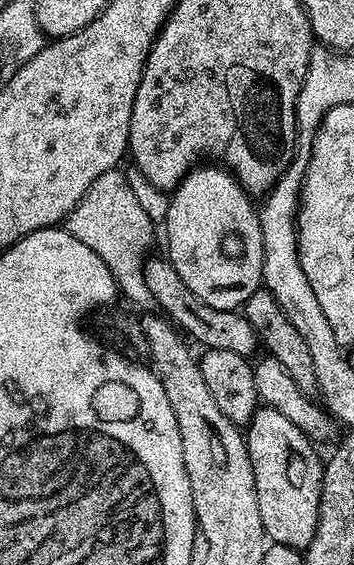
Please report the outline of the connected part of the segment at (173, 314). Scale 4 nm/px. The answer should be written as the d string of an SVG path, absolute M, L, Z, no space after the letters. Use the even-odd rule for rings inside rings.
M166 256L148 257L143 264L145 272L145 284L149 284L149 292L151 293L151 301L188 339L196 338L200 342L200 347L208 350L224 350L225 352L237 352L243 358L250 359L251 353L256 349L260 349L261 343L255 330L249 324L249 320L243 317L242 313L234 310L222 310L221 308L213 308L209 304L205 304L205 300L201 300L197 296L193 296L193 292L189 292L189 288L185 284L185 280L181 280L181 276L177 276L177 268L173 268L170 258Z

